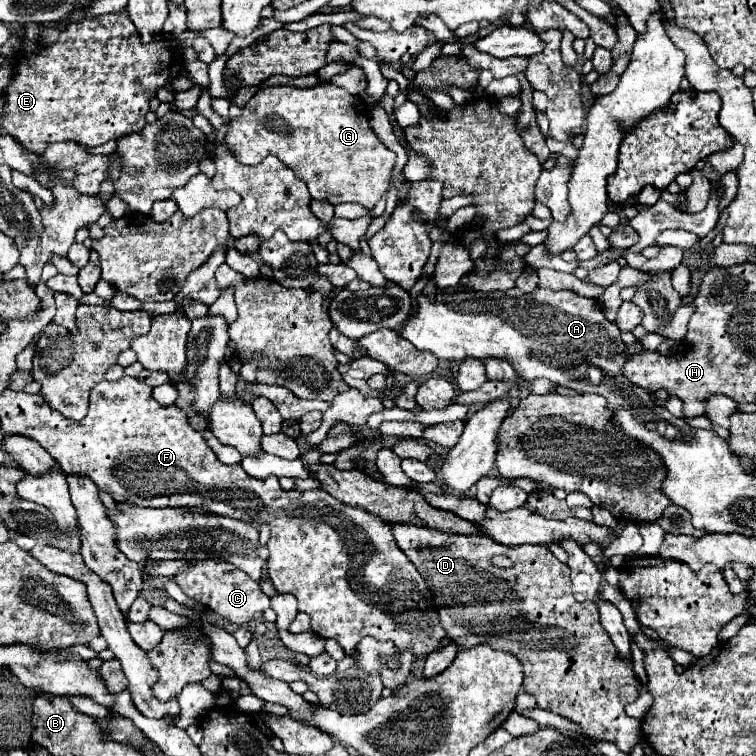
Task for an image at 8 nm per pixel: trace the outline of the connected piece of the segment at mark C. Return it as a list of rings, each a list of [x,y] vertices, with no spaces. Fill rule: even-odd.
[[[196,561],[190,569],[176,575],[176,583],[188,597],[206,603],[214,613],[236,625],[248,623],[256,613],[262,613],[270,607],[270,599],[262,593],[262,589],[244,571],[236,569],[234,565],[228,565],[226,561]]]

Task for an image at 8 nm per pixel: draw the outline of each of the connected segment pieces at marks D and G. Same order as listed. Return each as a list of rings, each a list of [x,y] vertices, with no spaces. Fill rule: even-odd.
[[[392,525],[392,531],[398,547],[416,565],[422,579],[426,581],[436,603],[442,627],[460,649],[470,649],[480,643],[480,633],[484,633],[480,631],[480,625],[484,629],[488,617],[488,635],[498,633],[498,639],[494,639],[492,643],[494,649],[508,651],[522,663],[524,691],[536,697],[540,709],[576,721],[590,737],[610,741],[624,753],[632,751],[632,747],[642,739],[640,721],[628,717],[624,713],[624,707],[640,697],[642,683],[632,669],[632,659],[624,661],[618,655],[618,649],[612,645],[608,633],[602,629],[596,605],[578,603],[574,599],[570,591],[570,569],[566,563],[560,563],[544,545],[506,547],[486,535],[452,535],[414,525]],[[498,553],[508,555],[508,559],[512,561],[510,569],[500,569],[492,563]]]
[[[320,83],[310,89],[280,85],[258,91],[246,103],[242,115],[230,121],[226,143],[244,165],[256,165],[268,155],[278,157],[284,165],[292,167],[298,179],[308,185],[312,199],[326,201],[330,205],[358,203],[366,209],[372,209],[380,201],[382,193],[388,189],[396,163],[396,153],[392,153],[372,131],[368,123],[368,107],[360,101],[360,97],[346,93],[332,83]]]

